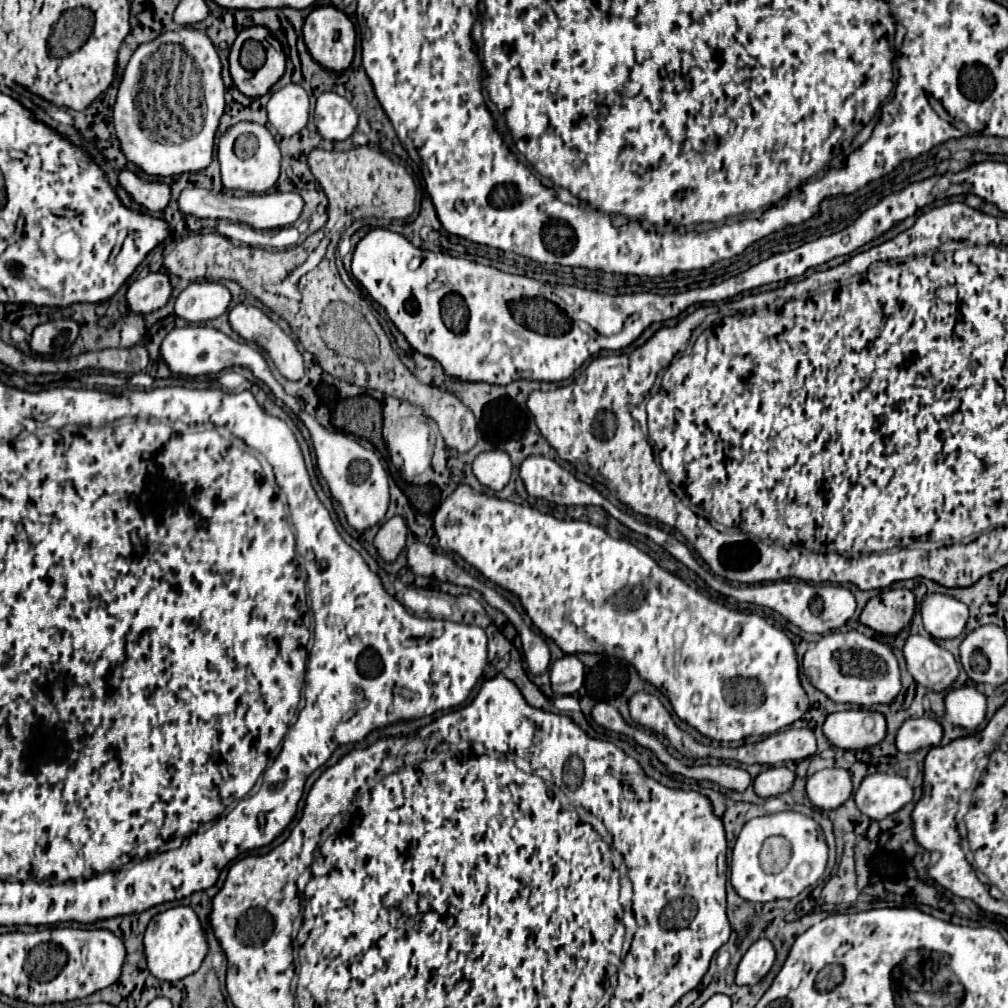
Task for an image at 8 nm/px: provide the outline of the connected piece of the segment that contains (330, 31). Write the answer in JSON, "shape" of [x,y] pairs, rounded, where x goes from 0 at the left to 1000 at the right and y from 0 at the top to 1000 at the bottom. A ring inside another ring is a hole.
{"shape":[[[316,6],[309,10],[309,14],[303,18],[301,26],[301,38],[307,48],[307,54],[322,67],[326,69],[342,69],[350,60],[350,48],[352,48],[352,26],[346,20],[342,12],[338,12],[332,6]]]}

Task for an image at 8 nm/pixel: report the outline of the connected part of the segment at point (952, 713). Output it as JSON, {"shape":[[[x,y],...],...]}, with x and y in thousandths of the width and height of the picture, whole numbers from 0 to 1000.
{"shape":[[[967,681],[945,683],[938,690],[938,708],[947,720],[967,724],[977,714],[977,706],[977,690]]]}

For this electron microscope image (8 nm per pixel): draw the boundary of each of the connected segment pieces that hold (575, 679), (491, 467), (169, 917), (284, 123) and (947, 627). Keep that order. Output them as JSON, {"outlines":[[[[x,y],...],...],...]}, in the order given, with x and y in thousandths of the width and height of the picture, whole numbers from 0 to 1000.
{"outlines":[[[[561,649],[561,651],[553,653],[547,659],[545,669],[547,669],[549,687],[561,688],[561,690],[570,688],[576,683],[578,673],[580,673],[578,659],[576,659],[576,655],[570,649]]],[[[485,446],[477,448],[469,456],[469,468],[475,478],[487,486],[497,486],[507,474],[507,454],[501,446]]],[[[174,899],[150,911],[144,923],[144,948],[148,964],[158,972],[180,972],[197,962],[205,946],[205,933],[195,913],[195,907],[188,899]]],[[[285,83],[269,93],[265,113],[271,127],[281,137],[289,137],[303,127],[307,119],[307,95],[297,83]]],[[[926,587],[916,593],[914,611],[918,625],[926,633],[947,633],[955,627],[961,605],[953,595],[941,589]]]]}

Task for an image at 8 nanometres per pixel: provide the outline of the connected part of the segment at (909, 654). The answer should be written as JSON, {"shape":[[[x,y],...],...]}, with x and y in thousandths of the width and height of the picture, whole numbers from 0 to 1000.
{"shape":[[[904,629],[898,635],[896,649],[900,665],[908,673],[908,677],[926,687],[939,685],[951,669],[951,661],[945,649],[934,643],[926,633]]]}

